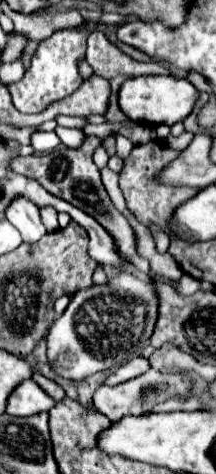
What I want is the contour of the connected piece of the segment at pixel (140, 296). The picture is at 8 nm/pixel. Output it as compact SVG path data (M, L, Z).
M119 273L107 285L93 285L85 291L77 291L65 309L65 313L51 325L47 335L47 359L65 363L63 373L69 373L71 379L79 381L97 371L111 369L129 361L133 355L139 355L147 345L153 333L153 323L157 321L157 297L153 295L153 283L141 281L131 273Z

